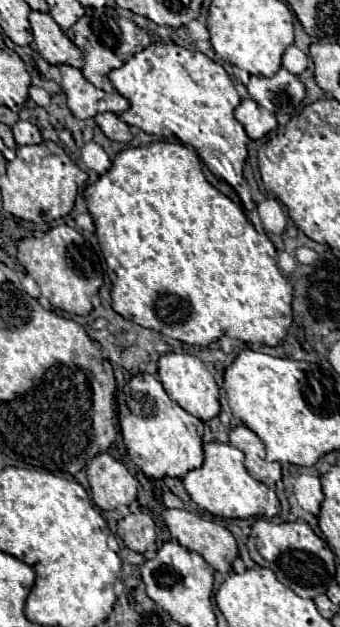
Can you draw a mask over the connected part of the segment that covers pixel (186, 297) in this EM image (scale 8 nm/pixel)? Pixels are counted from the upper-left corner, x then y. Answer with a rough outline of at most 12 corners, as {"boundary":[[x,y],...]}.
{"boundary":[[182,143],[84,189],[124,319],[274,347],[292,285]]}

